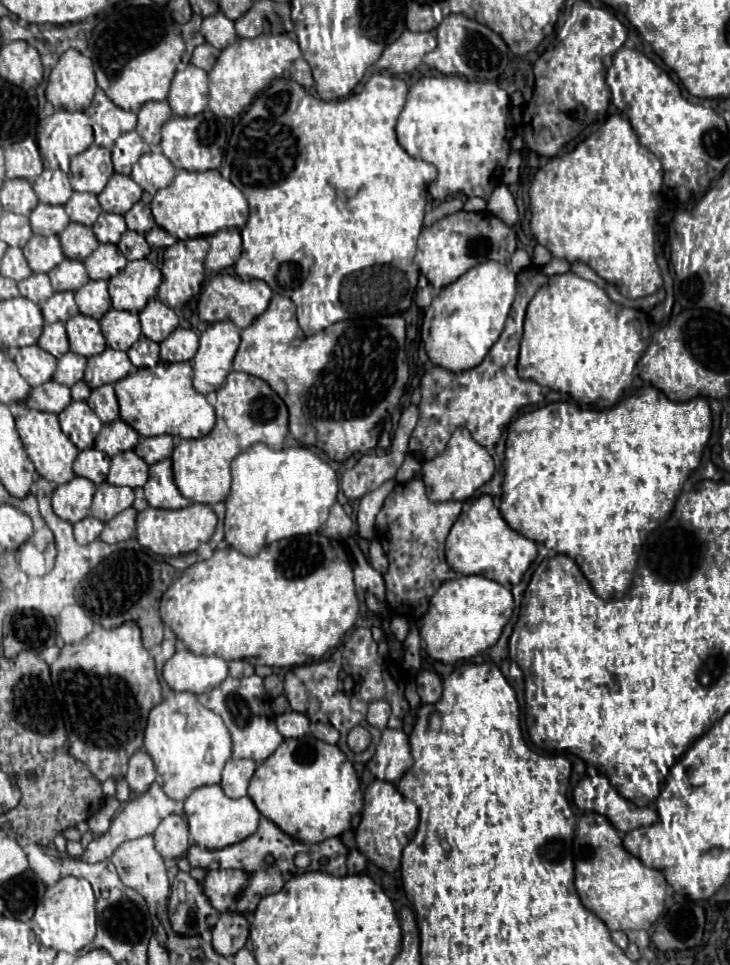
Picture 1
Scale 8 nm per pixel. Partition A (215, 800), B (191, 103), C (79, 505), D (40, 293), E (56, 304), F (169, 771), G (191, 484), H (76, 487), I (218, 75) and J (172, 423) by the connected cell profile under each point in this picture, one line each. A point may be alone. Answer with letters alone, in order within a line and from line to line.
A
B
C H
D
E
F
G
I
J

